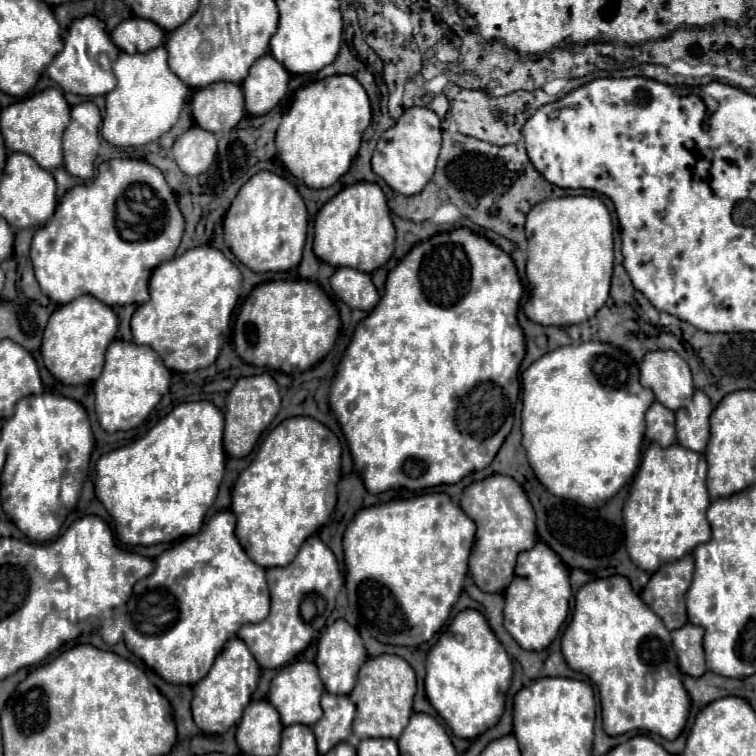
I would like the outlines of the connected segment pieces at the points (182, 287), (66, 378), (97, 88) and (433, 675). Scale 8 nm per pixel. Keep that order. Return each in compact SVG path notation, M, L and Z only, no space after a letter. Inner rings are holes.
M213 246L191 248L179 258L161 262L149 280L149 302L139 304L131 318L133 342L151 346L169 370L195 372L207 368L227 338L239 292L239 268Z
M81 296L65 306L59 306L45 328L41 356L47 370L67 386L91 384L97 380L105 360L105 348L117 334L117 314L93 296Z
M85 16L81 20L75 20L65 36L65 48L53 58L53 62L47 66L47 74L65 90L79 96L99 96L109 94L115 88L115 76L111 70L101 68L99 56L105 54L111 62L117 60L119 50L113 46L109 34L105 32L105 24L97 20L95 16Z
M459 612L429 650L425 668L425 694L455 736L473 740L499 722L513 678L513 664L481 612Z

